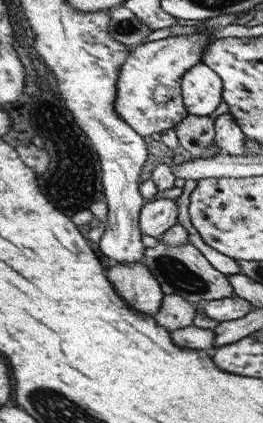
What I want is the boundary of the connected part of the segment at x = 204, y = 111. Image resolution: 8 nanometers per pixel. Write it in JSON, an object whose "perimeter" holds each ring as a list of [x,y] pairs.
{"perimeter":[[[204,63],[190,67],[180,79],[180,94],[186,112],[207,116],[222,101],[222,81]]]}

